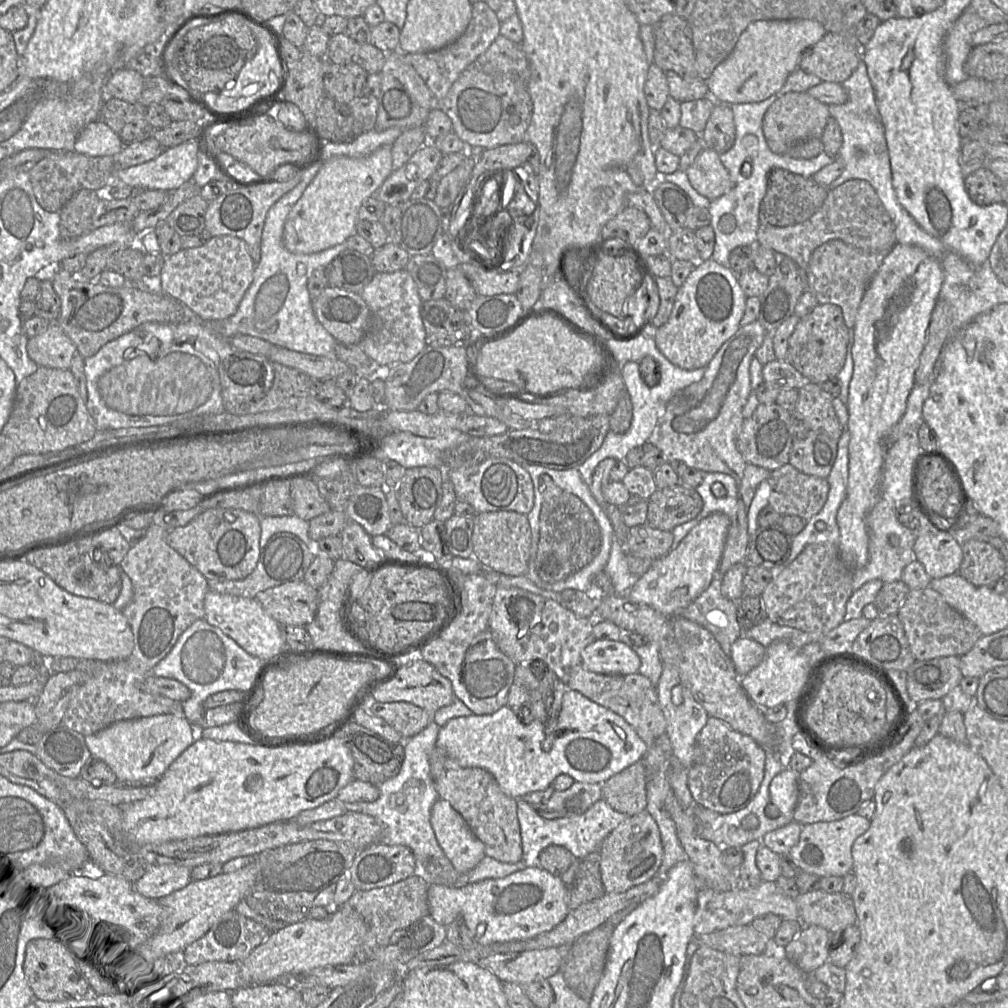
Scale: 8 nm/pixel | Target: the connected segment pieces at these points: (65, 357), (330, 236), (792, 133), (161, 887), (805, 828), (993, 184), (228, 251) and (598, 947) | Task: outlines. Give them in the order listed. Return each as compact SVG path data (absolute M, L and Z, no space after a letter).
M56 323L28 339L27 354L38 366L69 369L77 348Z
M383 145L368 156L335 156L322 164L313 181L289 212L283 231L283 243L294 254L324 251L356 234L362 203L375 196L392 173L392 145Z
M790 92L776 99L763 118L763 134L769 149L775 154L786 154L794 145L822 137L830 118L828 105L814 99L806 92Z
M176 864L146 865L144 875L135 883L141 895L158 900L184 888L190 881L191 869Z
M855 813L836 821L802 825L799 841L787 856L800 871L818 877L844 877L853 869L852 845L856 838L869 829L870 824L871 821Z
M985 165L965 178L965 188L970 199L980 206L1003 201L1004 183Z
M212 236L200 247L164 256L159 277L162 293L190 309L202 321L221 321L234 315L253 281L255 264L245 241L232 236Z
M606 923L579 937L569 949L560 972L568 987L590 1002L606 965L614 927Z

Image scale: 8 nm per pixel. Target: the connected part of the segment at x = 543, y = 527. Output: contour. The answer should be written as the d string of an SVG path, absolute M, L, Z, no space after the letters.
M543 475L544 502L540 516L540 540L535 559L529 558L528 570L532 582L542 589L563 580L589 563L600 547L600 526L596 516L575 496L554 484L548 475Z

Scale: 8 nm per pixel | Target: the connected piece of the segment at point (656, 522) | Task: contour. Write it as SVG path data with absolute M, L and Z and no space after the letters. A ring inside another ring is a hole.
M678 484L657 489L647 500L646 523L662 531L672 531L676 526L694 519L703 507L695 489Z

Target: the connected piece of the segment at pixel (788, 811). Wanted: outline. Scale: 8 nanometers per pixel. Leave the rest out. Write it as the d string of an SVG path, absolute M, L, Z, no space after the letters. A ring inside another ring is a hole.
M784 768L771 781L769 786L770 802L782 815L793 816L799 799L798 774Z

